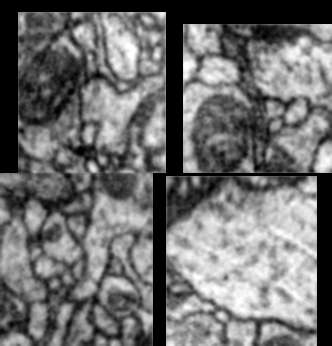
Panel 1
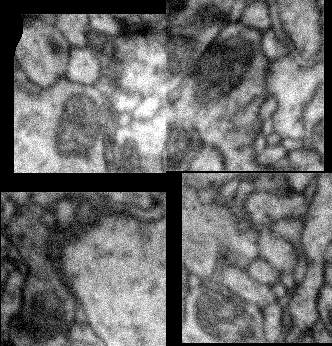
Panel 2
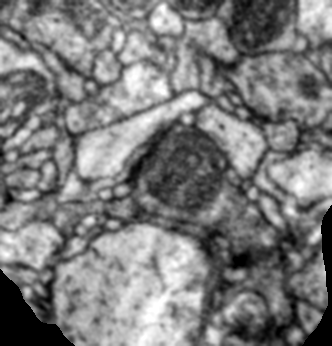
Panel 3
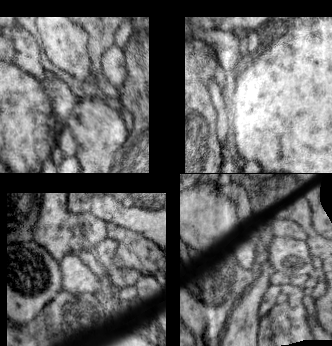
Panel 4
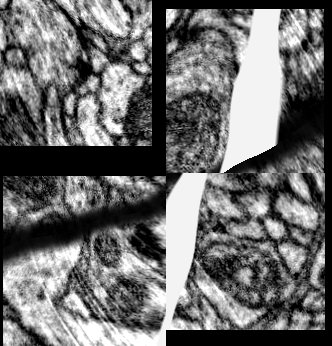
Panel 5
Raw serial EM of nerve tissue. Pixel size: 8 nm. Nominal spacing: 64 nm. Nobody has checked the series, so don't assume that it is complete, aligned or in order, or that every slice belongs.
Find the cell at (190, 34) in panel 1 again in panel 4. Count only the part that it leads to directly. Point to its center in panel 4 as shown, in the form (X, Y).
(63, 235)

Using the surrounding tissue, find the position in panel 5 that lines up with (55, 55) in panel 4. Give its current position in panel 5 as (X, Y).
(95, 15)

